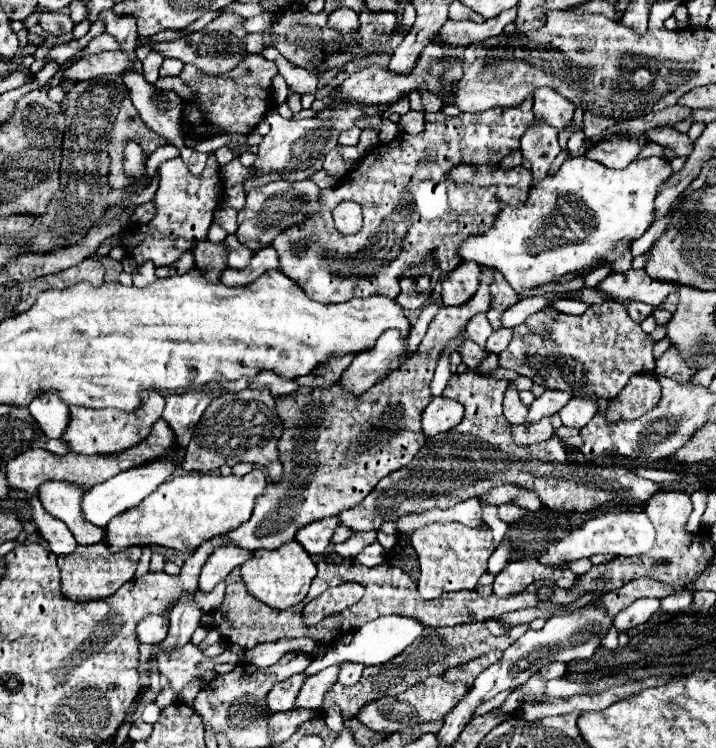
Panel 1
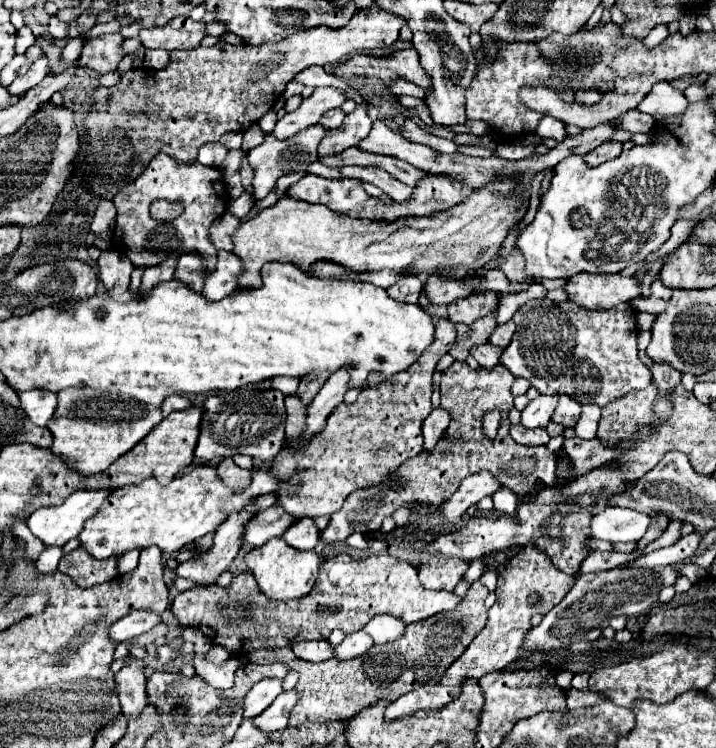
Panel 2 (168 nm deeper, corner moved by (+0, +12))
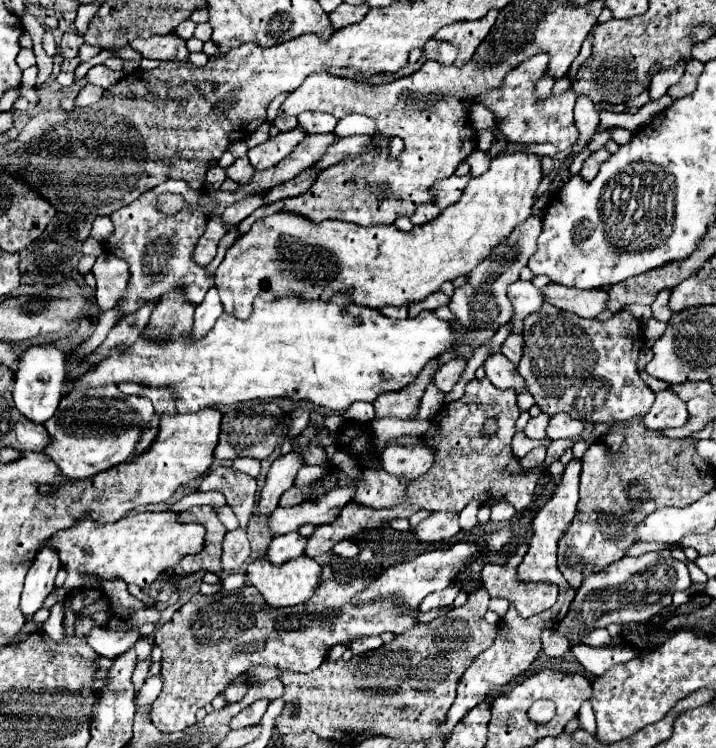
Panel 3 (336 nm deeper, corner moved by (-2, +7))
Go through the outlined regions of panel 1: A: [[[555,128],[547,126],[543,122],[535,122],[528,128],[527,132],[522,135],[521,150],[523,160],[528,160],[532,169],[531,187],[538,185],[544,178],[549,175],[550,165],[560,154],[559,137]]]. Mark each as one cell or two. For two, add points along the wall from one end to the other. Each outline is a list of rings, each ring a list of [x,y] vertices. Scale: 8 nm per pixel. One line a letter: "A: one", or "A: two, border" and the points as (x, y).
A: one

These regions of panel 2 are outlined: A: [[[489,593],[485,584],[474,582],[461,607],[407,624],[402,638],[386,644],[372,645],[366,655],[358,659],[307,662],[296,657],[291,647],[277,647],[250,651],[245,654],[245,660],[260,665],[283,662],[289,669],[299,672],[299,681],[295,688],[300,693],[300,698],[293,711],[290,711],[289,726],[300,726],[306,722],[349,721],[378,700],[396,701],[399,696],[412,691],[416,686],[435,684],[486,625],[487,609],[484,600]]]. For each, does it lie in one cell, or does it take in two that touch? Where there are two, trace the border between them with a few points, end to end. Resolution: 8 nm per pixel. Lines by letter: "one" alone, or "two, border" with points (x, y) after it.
A: one

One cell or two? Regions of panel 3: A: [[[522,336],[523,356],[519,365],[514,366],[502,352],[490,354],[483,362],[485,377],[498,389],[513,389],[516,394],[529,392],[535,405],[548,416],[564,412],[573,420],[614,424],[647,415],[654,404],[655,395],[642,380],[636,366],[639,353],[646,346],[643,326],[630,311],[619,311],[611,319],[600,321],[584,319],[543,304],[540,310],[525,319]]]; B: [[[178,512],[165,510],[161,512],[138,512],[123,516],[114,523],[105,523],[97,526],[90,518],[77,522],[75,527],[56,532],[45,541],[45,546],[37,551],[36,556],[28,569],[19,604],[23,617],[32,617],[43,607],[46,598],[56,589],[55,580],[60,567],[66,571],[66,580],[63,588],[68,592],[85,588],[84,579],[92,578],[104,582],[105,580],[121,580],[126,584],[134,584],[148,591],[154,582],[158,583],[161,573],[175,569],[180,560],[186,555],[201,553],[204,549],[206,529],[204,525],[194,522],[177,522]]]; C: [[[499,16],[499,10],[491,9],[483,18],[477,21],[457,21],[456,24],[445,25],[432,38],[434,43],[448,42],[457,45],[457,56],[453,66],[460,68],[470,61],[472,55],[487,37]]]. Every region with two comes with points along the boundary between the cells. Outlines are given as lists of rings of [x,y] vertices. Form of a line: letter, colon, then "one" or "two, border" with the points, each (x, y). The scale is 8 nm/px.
A: two, border (517, 366), (517, 372), (526, 382), (527, 391)
B: two, border (45, 546), (48, 545), (56, 553), (61, 566)
C: one

